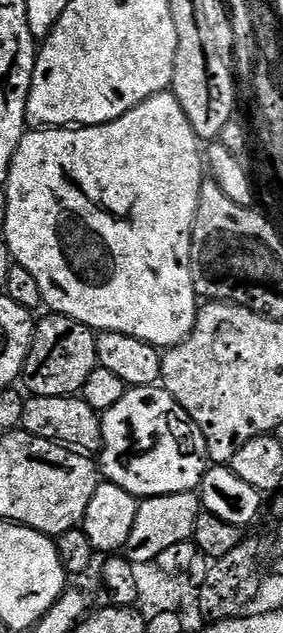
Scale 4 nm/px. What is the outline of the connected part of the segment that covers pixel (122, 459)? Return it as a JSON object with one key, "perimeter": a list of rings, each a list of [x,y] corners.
{"perimeter":[[[159,384],[129,388],[114,407],[104,412],[100,422],[104,445],[98,454],[98,468],[105,482],[122,487],[137,499],[199,490],[200,480],[210,468],[208,444],[202,431],[198,431],[198,423]]]}

